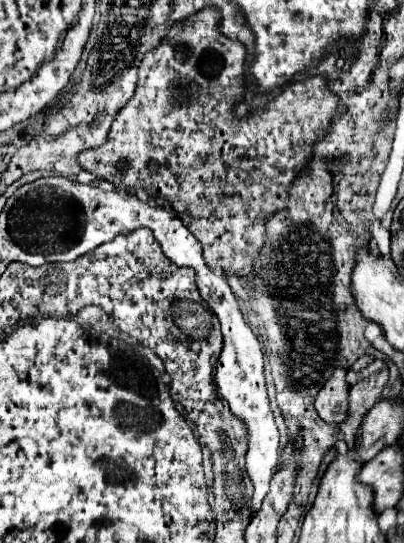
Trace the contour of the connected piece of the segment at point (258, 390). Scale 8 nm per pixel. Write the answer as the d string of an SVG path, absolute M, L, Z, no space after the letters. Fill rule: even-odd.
M200 267L200 287L198 287L202 299L210 305L210 309L216 313L220 325L222 325L222 337L224 337L224 347L220 353L220 359L216 363L216 375L214 383L222 399L228 401L230 411L246 425L248 431L248 451L246 451L246 473L254 485L254 495L252 495L252 505L250 505L250 519L256 515L256 511L262 505L262 499L268 493L270 479L274 475L274 467L278 463L278 427L274 423L270 405L268 405L268 395L266 395L266 385L264 385L264 367L262 367L262 347L256 335L252 333L250 325L244 321L238 301L230 289L228 283L216 283L212 279L212 271L204 271Z

